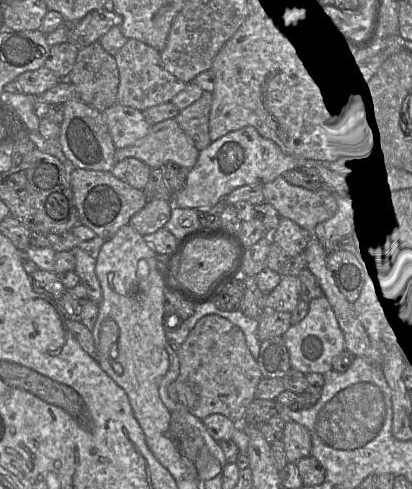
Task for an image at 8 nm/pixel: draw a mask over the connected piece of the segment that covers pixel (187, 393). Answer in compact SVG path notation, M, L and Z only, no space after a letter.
M206 315L197 322L177 355L180 372L169 386L170 398L201 420L211 414L223 414L241 424L263 378L243 331L222 316Z

